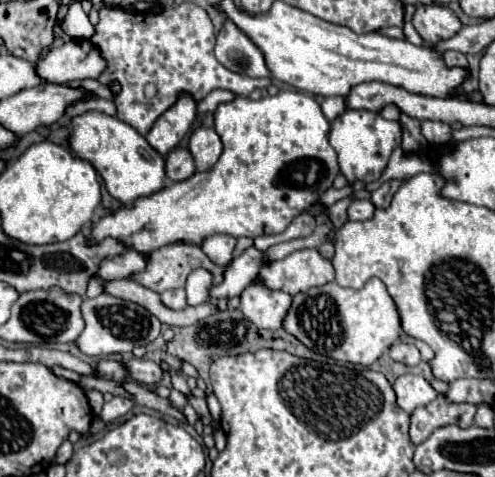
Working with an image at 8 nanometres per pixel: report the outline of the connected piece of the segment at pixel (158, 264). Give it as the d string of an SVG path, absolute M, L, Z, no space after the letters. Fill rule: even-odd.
M173 243L171 247L161 247L159 251L153 251L147 257L147 267L141 273L129 275L129 279L137 281L139 285L163 293L167 289L177 289L185 285L187 275L193 269L207 269L215 275L215 281L219 283L223 277L225 267L217 267L201 247L185 245L185 243Z

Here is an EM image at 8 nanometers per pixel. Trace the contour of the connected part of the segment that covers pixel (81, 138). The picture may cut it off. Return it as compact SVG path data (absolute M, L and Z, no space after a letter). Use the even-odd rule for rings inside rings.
M89 111L73 119L73 133L69 137L71 149L77 157L89 161L101 175L107 191L117 201L131 205L135 199L161 191L165 187L165 159L159 155L131 125L117 117Z

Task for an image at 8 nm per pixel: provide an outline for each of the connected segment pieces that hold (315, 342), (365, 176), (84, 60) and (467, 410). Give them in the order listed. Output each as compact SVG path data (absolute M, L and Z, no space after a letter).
M373 277L361 289L327 283L297 293L283 319L283 329L295 335L305 347L315 353L333 357L337 361L371 365L397 341L401 333L401 319L395 301L389 297L385 285L377 277Z
M345 111L335 121L331 121L329 143L337 151L339 169L345 179L371 183L381 177L387 167L387 161L393 149L401 143L401 125L399 121L387 121L379 115L379 111Z
M73 39L41 57L35 63L35 73L47 83L63 85L75 79L97 79L105 67L105 59L91 41Z
M441 397L431 401L429 405L417 407L411 413L411 425L409 425L409 435L415 445L423 443L431 431L445 427L445 425L457 425L457 427L471 427L473 417L475 417L477 407L469 403L447 403Z

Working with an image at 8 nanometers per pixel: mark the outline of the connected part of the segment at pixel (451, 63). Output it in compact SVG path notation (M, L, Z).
M445 51L443 61L447 63L447 67L463 67L463 69L467 69L467 67L469 67L469 63L467 63L465 55L463 55L463 53L459 53L459 51Z

